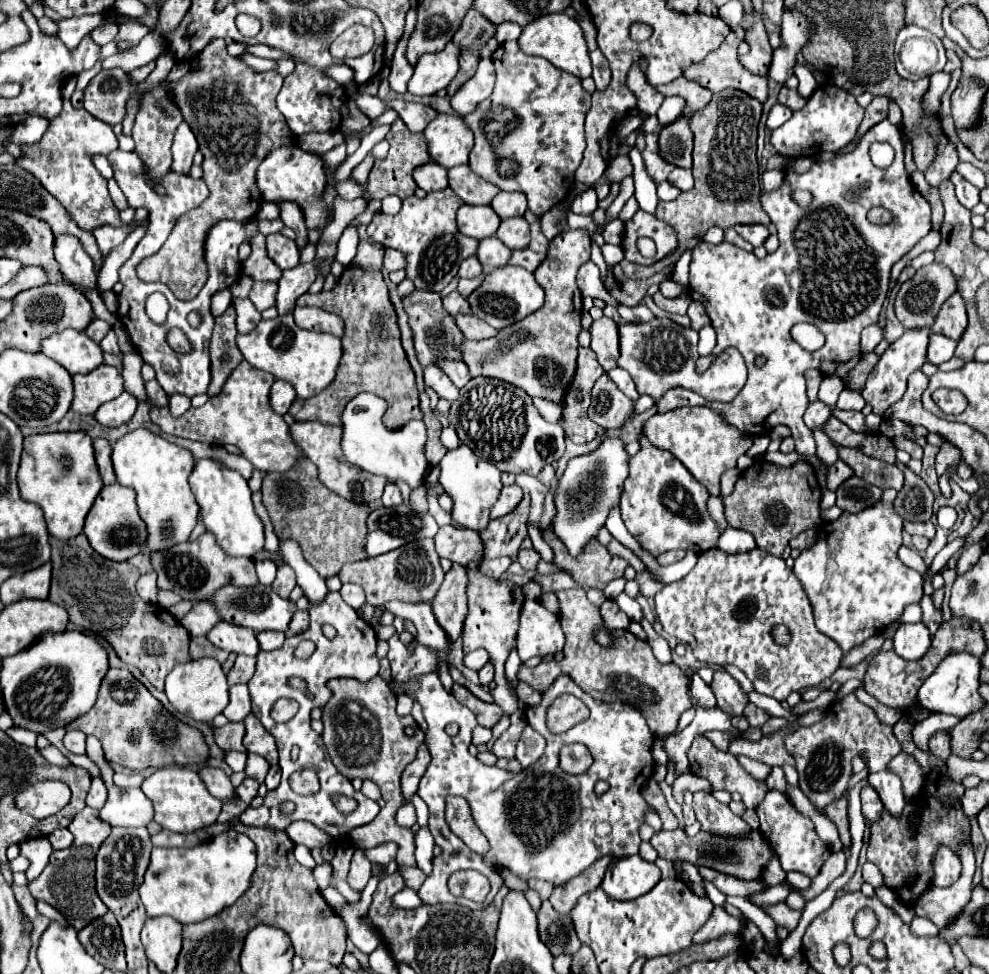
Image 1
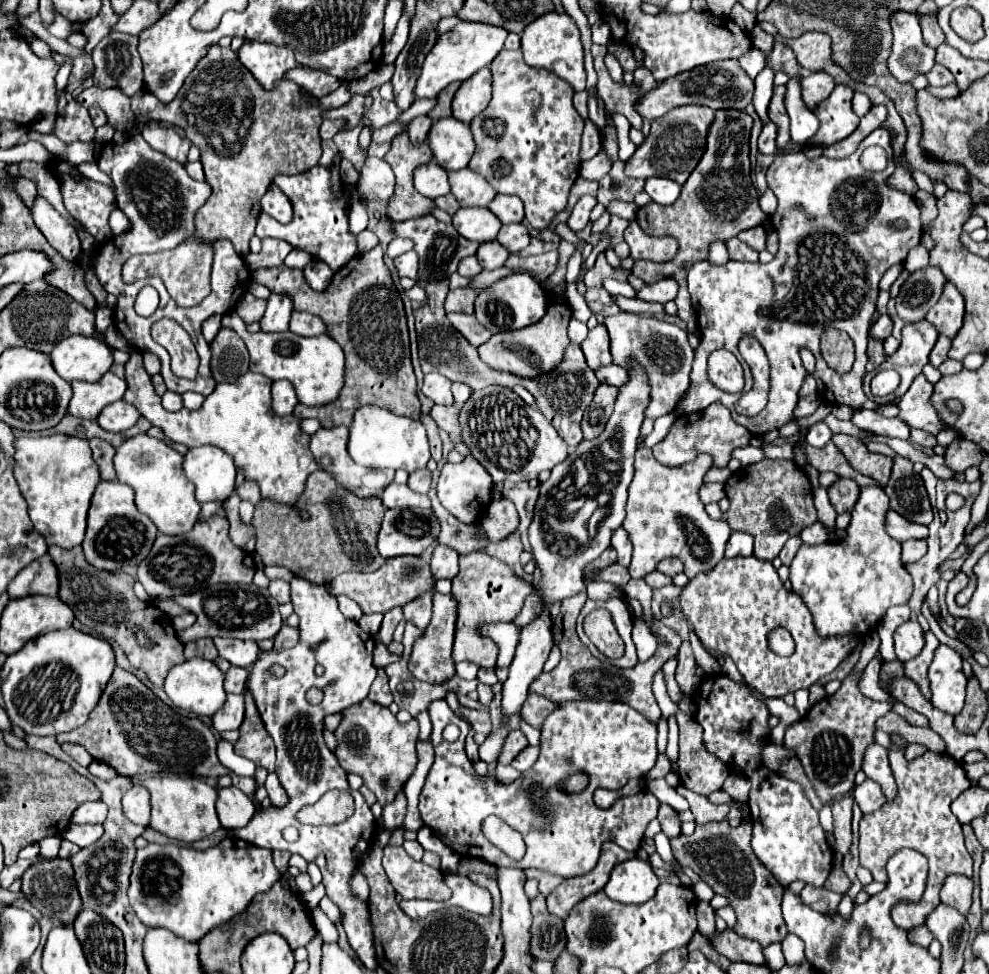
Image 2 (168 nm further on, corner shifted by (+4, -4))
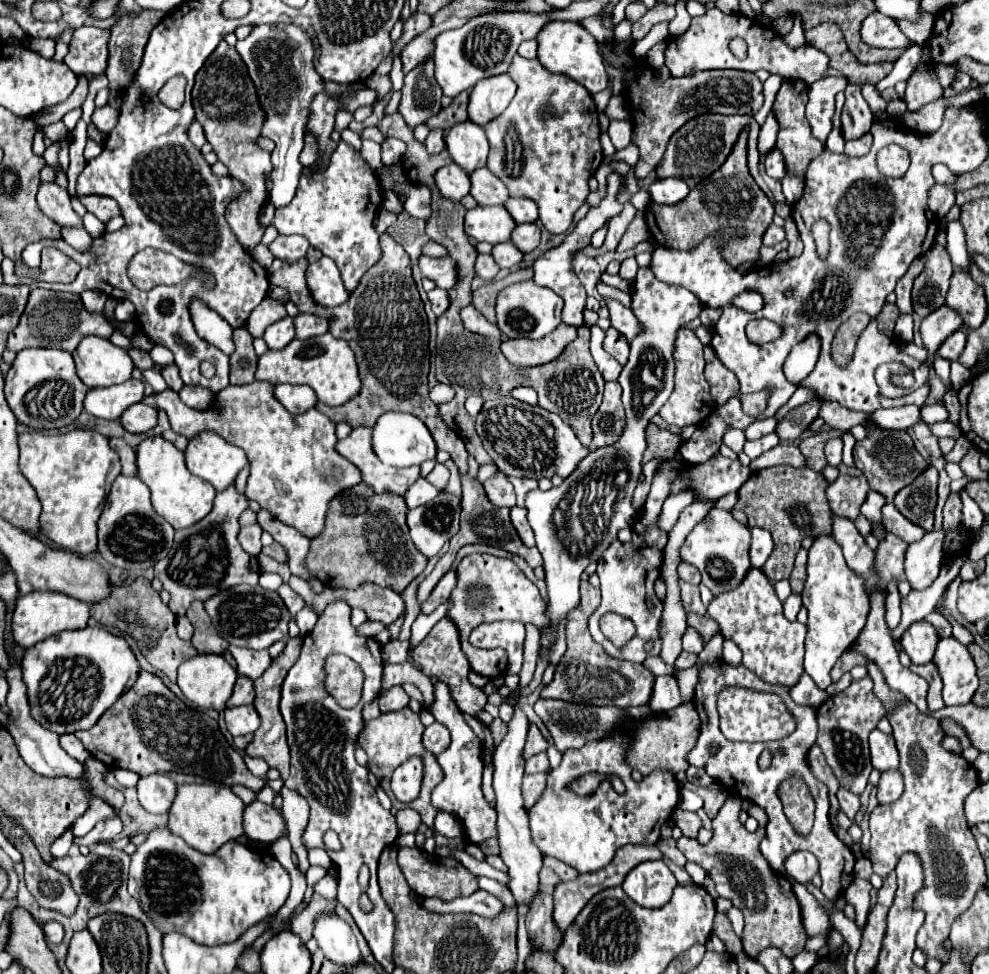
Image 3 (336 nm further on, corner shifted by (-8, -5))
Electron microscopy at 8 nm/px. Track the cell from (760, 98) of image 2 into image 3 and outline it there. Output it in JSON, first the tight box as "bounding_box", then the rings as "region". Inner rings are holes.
{"bounding_box":[758,114,778,160],"region":[[[768,114],[762,130],[760,130],[760,136],[758,136],[758,152],[760,152],[760,160],[774,148],[776,144],[776,134],[778,134],[778,124],[774,120],[772,114]]]}

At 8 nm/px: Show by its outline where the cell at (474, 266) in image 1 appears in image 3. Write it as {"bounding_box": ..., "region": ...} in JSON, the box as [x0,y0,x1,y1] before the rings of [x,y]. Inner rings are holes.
{"bounding_box":[476,254,498,280],"region":[[[478,254],[476,260],[476,276],[480,276],[482,280],[492,280],[498,274],[498,264],[494,262],[494,258],[490,254]]]}

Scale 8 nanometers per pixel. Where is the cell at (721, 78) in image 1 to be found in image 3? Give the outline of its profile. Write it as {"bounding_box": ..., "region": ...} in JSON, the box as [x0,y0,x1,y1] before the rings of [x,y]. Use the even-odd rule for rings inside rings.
{"bounding_box":[598,4,764,180],"region":[[[658,4],[654,10],[648,10],[646,16],[642,16],[638,22],[632,24],[632,36],[628,42],[612,40],[612,42],[598,44],[604,56],[604,62],[622,70],[626,80],[624,98],[626,98],[626,108],[630,112],[630,122],[634,126],[632,144],[636,144],[640,150],[640,158],[634,166],[636,180],[644,180],[652,170],[656,170],[656,166],[660,164],[666,152],[670,136],[680,126],[684,126],[690,118],[708,114],[708,112],[754,116],[764,102],[762,82],[752,72],[742,72],[742,70],[706,70],[684,78],[668,78],[664,82],[656,82],[652,66],[646,66],[646,62],[636,58],[632,52],[632,46],[638,40],[642,40],[654,24],[671,21],[675,16],[674,6]]]}

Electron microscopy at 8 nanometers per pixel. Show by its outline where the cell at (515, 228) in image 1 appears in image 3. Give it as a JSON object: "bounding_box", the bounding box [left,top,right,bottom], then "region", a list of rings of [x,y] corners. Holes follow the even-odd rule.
{"bounding_box":[512,224,540,252],"region":[[[518,224],[512,230],[512,244],[520,252],[532,252],[540,244],[540,230],[536,224]]]}

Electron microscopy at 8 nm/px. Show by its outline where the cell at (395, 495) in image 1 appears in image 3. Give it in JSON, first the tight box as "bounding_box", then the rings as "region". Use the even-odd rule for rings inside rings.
{"bounding_box":[406,478,440,508],"region":[[[420,478],[408,492],[406,492],[406,504],[408,508],[416,508],[416,506],[424,506],[426,502],[434,500],[438,496],[440,490],[436,490],[436,486],[428,484],[424,478]]]}

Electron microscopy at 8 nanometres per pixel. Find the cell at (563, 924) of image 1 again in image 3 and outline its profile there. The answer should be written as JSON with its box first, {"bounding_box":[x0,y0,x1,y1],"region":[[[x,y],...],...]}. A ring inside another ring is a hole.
{"bounding_box":[526,890,562,952],"region":[[[540,890],[526,914],[528,936],[548,952],[556,950],[556,946],[562,944],[562,932],[556,928],[552,920],[552,910],[554,910],[552,892]]]}

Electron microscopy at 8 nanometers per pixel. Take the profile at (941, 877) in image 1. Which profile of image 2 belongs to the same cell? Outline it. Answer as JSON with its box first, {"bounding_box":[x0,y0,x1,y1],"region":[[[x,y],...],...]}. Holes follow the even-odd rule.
{"bounding_box":[940,873,972,915],"region":[[[958,873],[948,875],[940,889],[940,901],[956,907],[960,913],[966,915],[972,903],[972,879]]]}

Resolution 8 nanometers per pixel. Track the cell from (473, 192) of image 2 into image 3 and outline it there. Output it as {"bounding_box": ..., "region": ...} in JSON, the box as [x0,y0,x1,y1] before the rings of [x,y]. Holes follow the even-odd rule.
{"bounding_box":[470,168,508,206],"region":[[[480,168],[480,170],[472,172],[470,180],[472,180],[470,194],[476,198],[476,202],[480,206],[496,206],[496,204],[504,204],[508,200],[506,186],[488,168]]]}

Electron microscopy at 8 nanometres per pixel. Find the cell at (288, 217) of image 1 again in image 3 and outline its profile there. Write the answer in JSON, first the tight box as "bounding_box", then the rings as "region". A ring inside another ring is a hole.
{"bounding_box":[236,26,324,208],"region":[[[254,26],[252,32],[236,42],[236,50],[248,66],[248,74],[260,94],[260,106],[264,106],[264,126],[260,134],[276,142],[276,150],[272,152],[272,180],[274,188],[270,192],[270,200],[276,208],[290,204],[294,198],[302,164],[298,162],[298,154],[302,152],[306,122],[310,114],[310,104],[316,94],[324,92],[324,80],[314,70],[314,42],[300,26]]]}

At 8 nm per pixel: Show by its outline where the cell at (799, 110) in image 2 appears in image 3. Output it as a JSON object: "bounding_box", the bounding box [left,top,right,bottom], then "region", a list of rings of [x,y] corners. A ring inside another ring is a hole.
{"bounding_box":[782,174,804,204],"region":[[[786,174],[786,178],[782,180],[782,190],[784,190],[784,196],[786,196],[788,204],[794,204],[800,198],[802,188],[804,188],[804,180],[802,178],[794,178],[794,176]]]}

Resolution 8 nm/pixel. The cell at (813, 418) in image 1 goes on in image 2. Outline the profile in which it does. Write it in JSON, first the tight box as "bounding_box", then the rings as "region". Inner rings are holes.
{"bounding_box":[806,421,832,449],"region":[[[818,421],[818,423],[808,427],[806,441],[808,441],[808,445],[820,449],[820,447],[824,447],[830,441],[830,437],[832,437],[832,431],[828,429],[828,425],[824,421]]]}

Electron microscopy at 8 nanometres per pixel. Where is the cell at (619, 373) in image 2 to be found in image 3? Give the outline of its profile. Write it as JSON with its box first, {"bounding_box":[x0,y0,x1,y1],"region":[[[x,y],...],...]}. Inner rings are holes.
{"bounding_box":[590,325,622,382],"region":[[[597,325],[590,328],[591,338],[590,338],[590,352],[598,370],[602,372],[602,378],[606,382],[610,380],[618,380],[618,374],[622,370],[622,364],[616,362],[604,348],[602,348],[602,342],[604,342],[604,330]]]}

